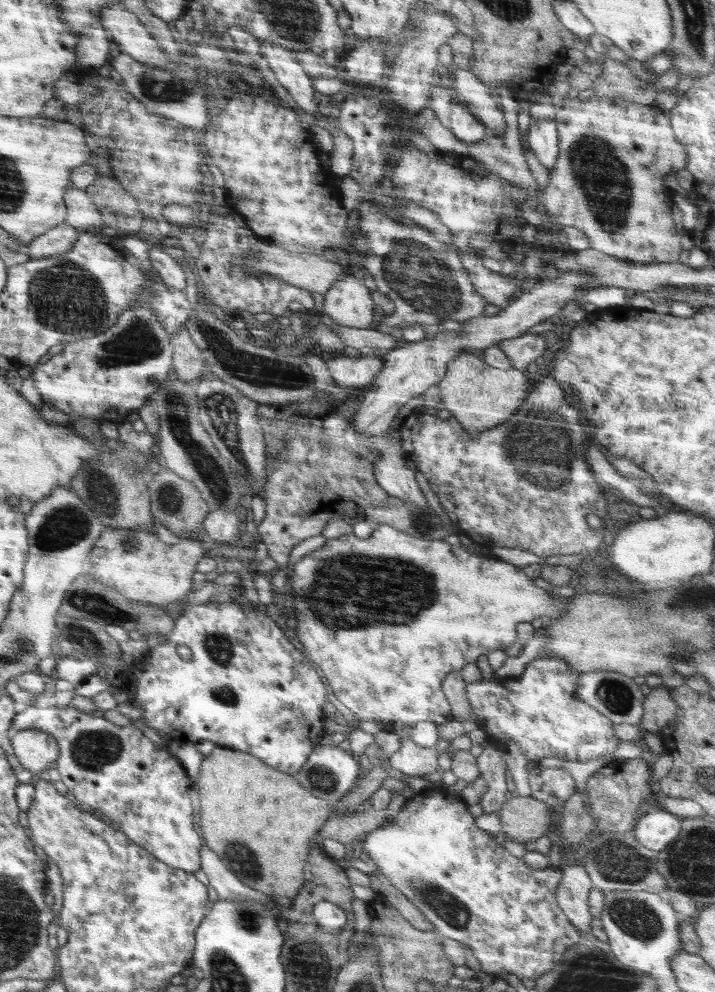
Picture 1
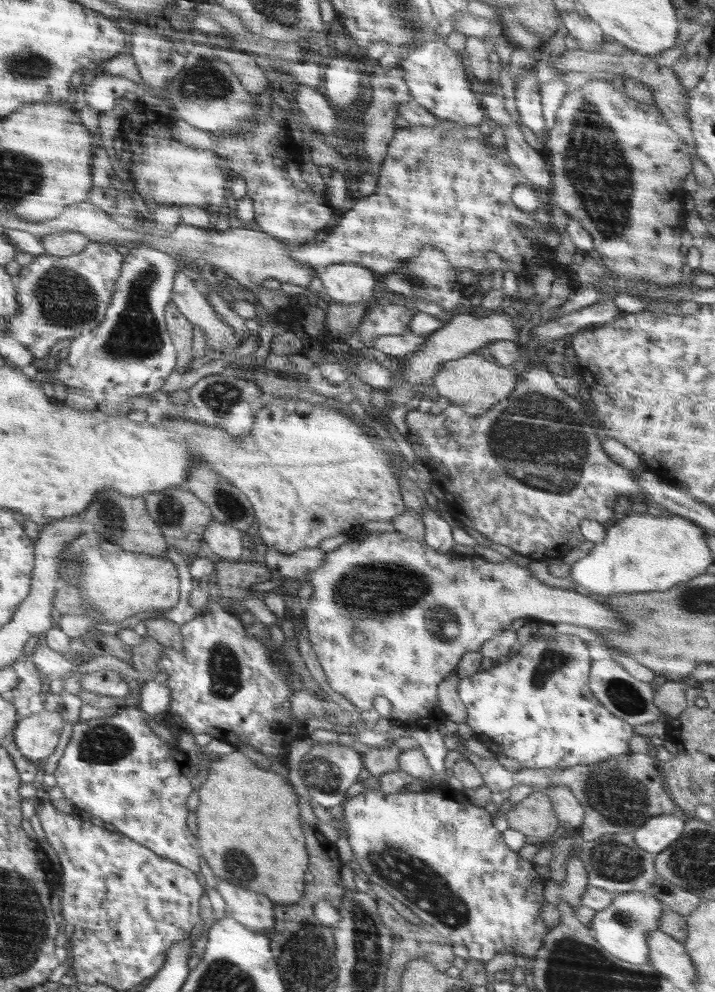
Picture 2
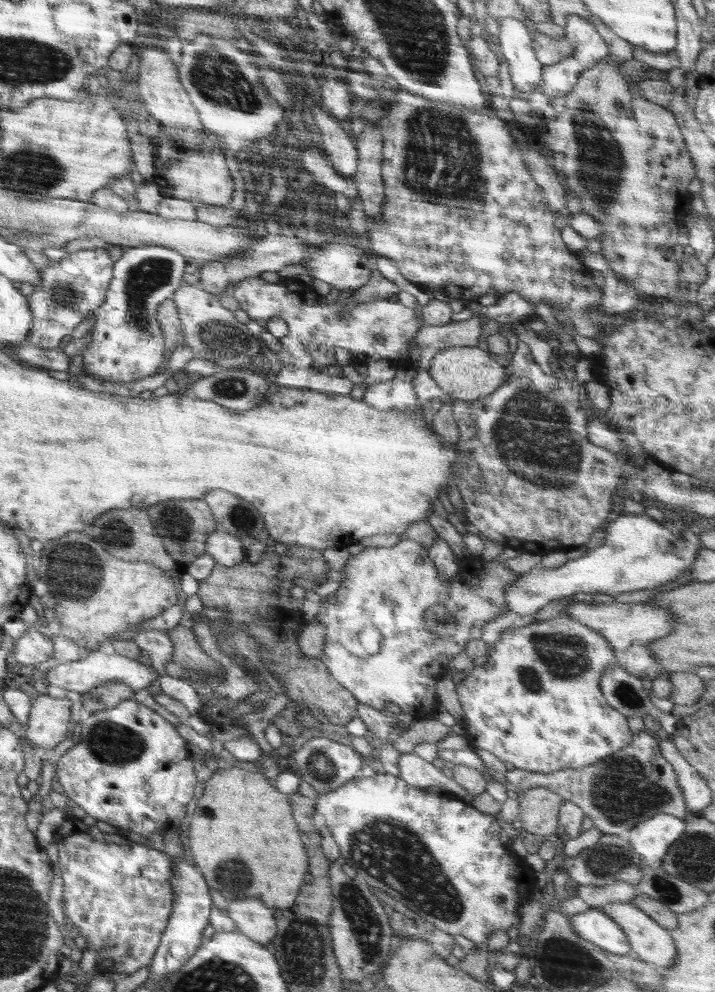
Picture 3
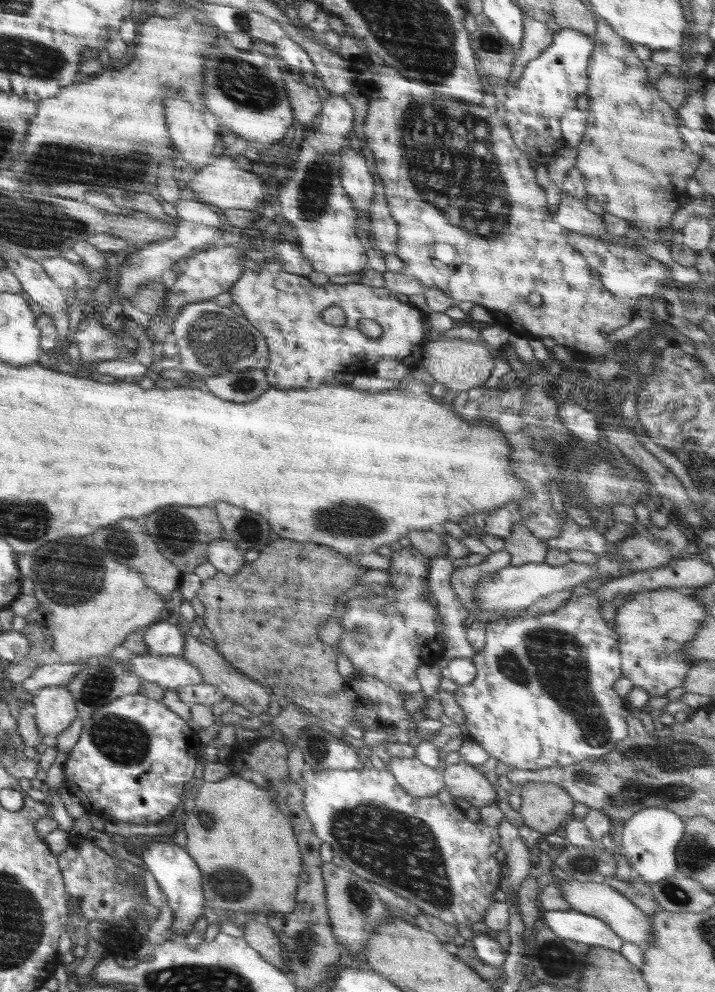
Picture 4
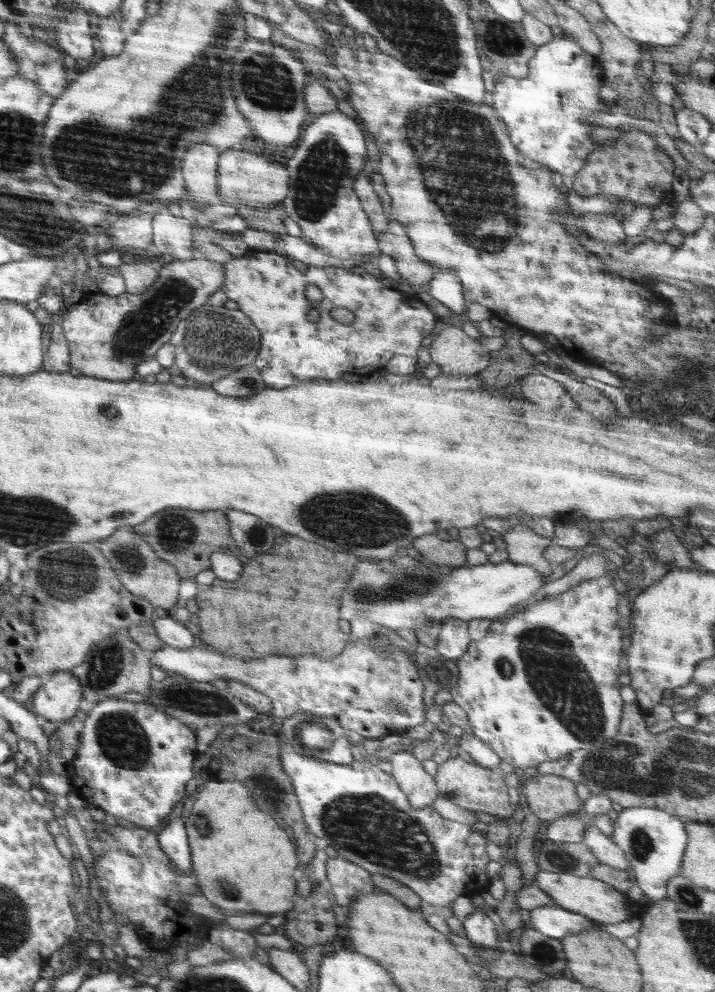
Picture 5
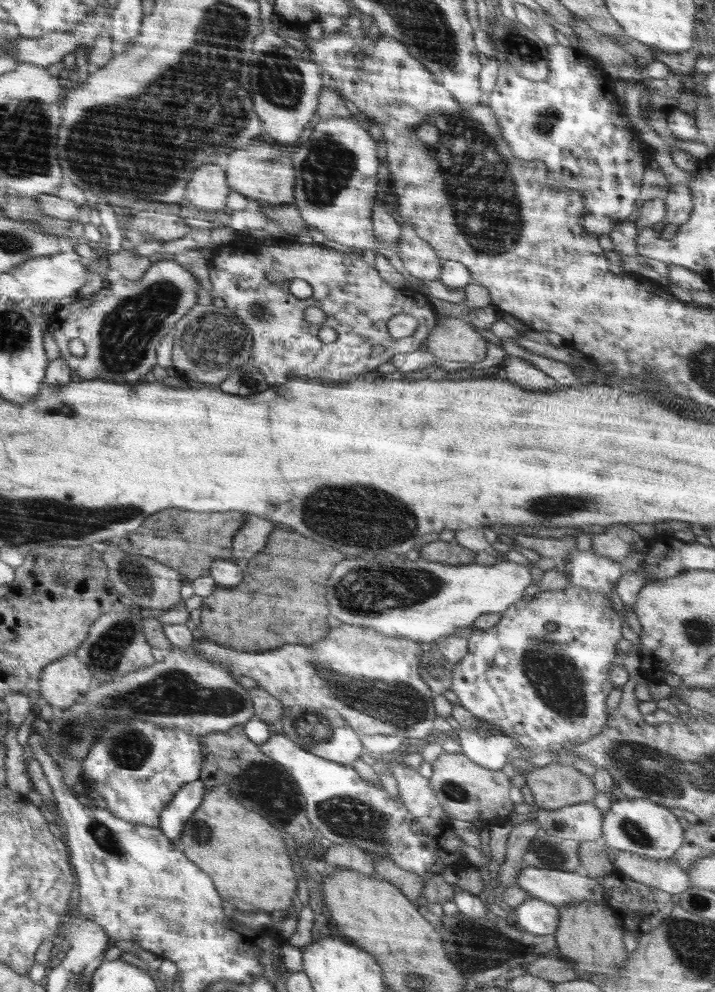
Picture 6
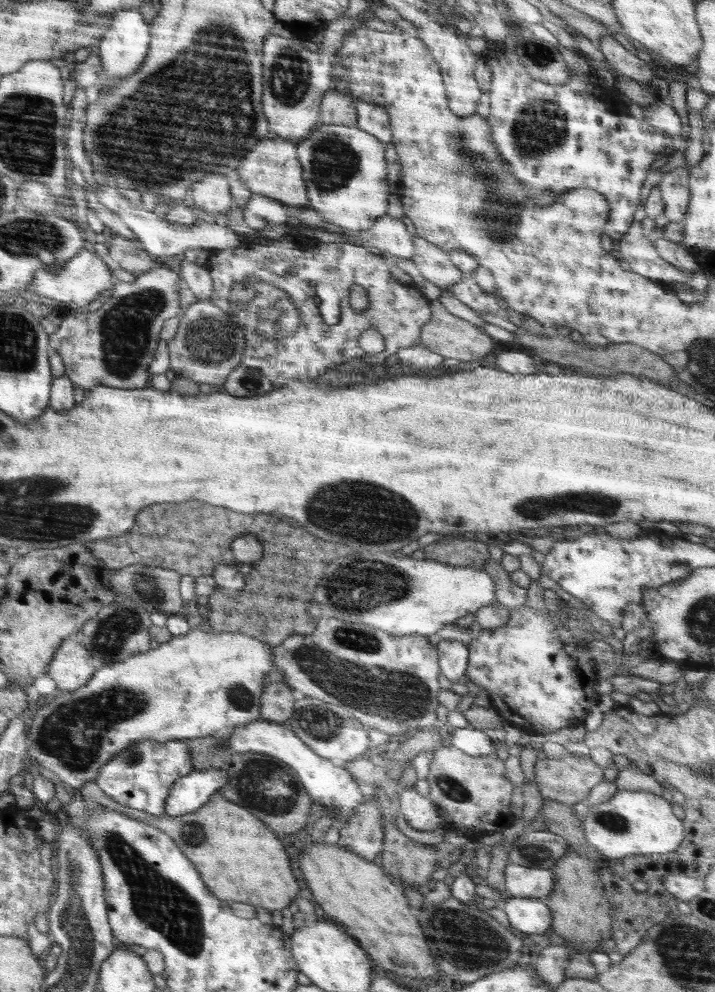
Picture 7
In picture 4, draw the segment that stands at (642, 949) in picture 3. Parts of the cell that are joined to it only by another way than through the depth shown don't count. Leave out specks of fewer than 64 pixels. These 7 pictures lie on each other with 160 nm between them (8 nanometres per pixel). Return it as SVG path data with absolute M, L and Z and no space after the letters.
M563 878L557 880L556 883L559 884L572 909L603 920L620 938L634 942L644 950L653 942L653 928L647 916L619 890L606 883L578 882L574 879L563 880Z

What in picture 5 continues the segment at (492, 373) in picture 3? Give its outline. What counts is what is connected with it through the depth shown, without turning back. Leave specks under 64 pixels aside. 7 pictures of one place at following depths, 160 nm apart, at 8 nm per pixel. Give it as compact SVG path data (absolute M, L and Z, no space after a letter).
M445 326L426 349L442 376L476 375L489 365L491 352L460 328Z

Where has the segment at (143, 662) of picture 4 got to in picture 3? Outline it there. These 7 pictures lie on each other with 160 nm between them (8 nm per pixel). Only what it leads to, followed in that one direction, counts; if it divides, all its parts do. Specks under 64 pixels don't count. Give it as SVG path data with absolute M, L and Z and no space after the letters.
M99 650L89 651L80 660L66 662L64 664L56 665L54 668L48 670L43 676L50 686L61 687L66 691L74 691L78 695L104 685L104 683L124 683L132 689L138 691L146 689L153 680L157 680L158 673L155 667L146 667L142 665L137 659L130 659L120 654L106 654Z

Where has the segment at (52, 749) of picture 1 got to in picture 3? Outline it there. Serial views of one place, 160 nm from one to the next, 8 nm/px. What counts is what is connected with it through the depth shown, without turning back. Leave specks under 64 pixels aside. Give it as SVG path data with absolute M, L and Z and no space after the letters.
M41 695L32 701L23 739L36 748L54 749L71 730L73 702Z

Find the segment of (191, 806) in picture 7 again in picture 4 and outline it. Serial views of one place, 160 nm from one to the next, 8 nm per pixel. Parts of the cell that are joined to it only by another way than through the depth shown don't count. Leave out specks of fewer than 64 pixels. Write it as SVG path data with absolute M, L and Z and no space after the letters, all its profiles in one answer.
M173 842L150 843L148 849L143 851L142 858L145 868L154 875L161 892L166 895L166 903L174 913L174 921L170 927L172 940L184 941L198 922L198 917L204 912L205 898L199 866L185 848L178 847Z

